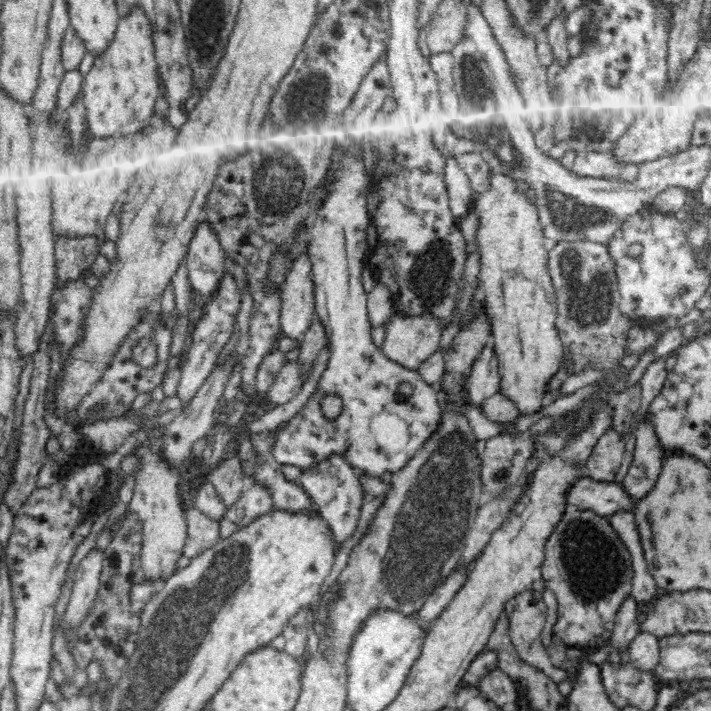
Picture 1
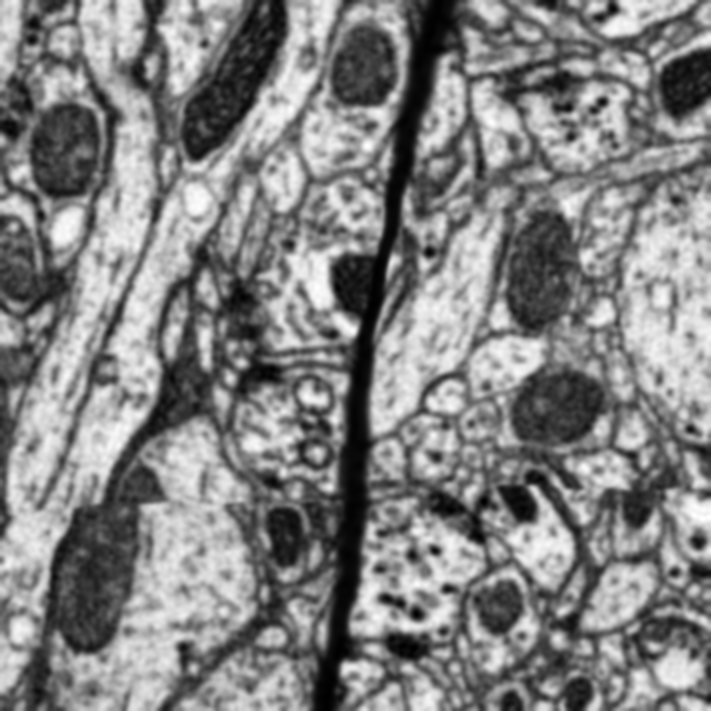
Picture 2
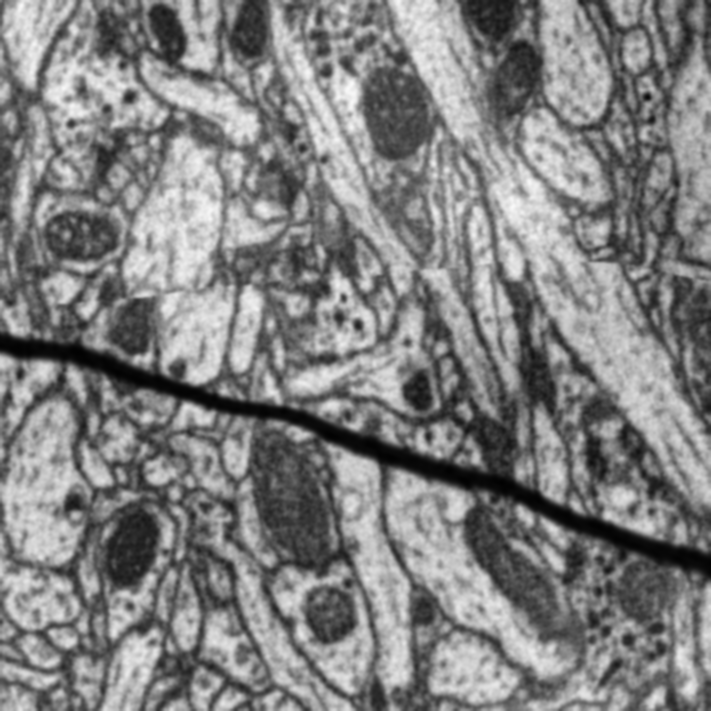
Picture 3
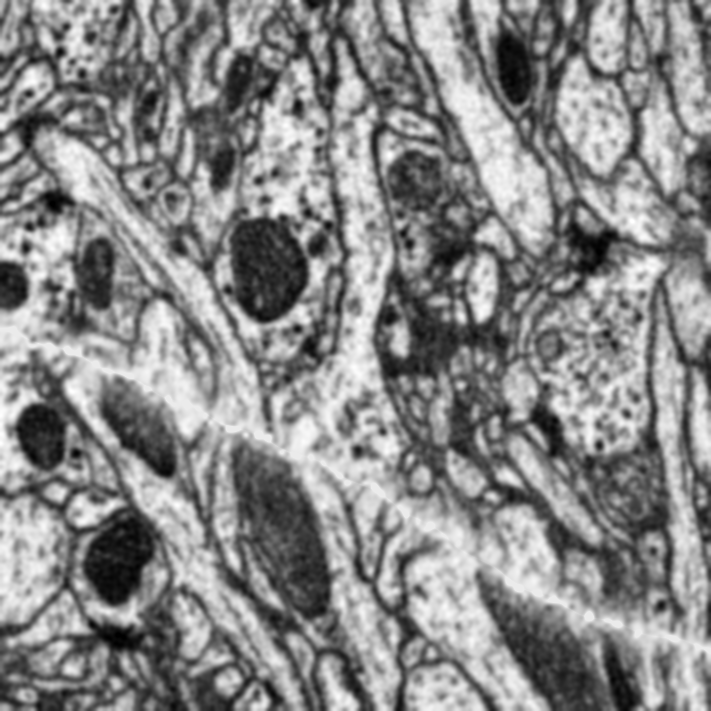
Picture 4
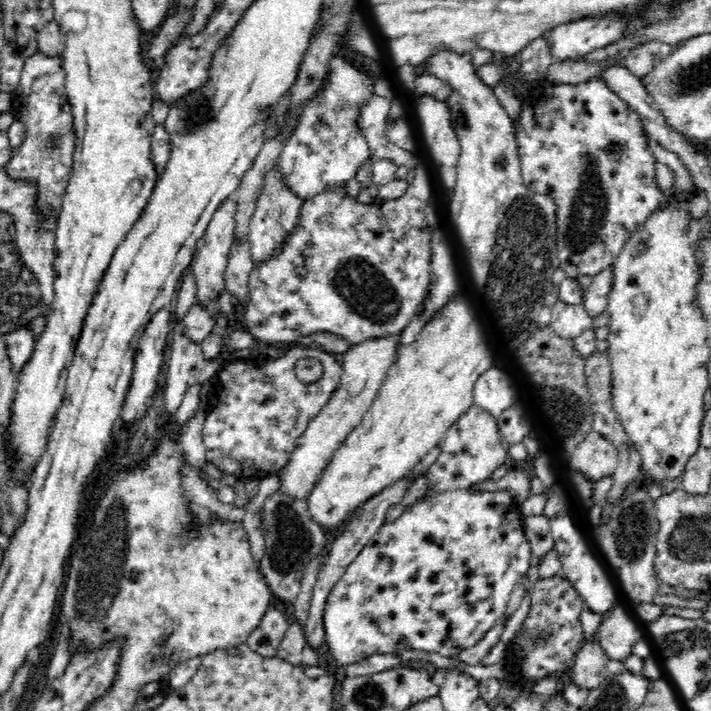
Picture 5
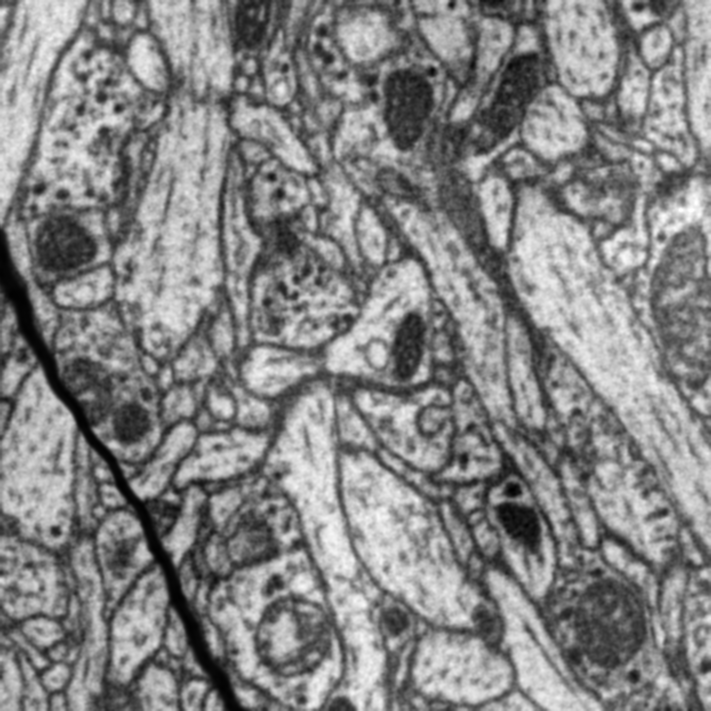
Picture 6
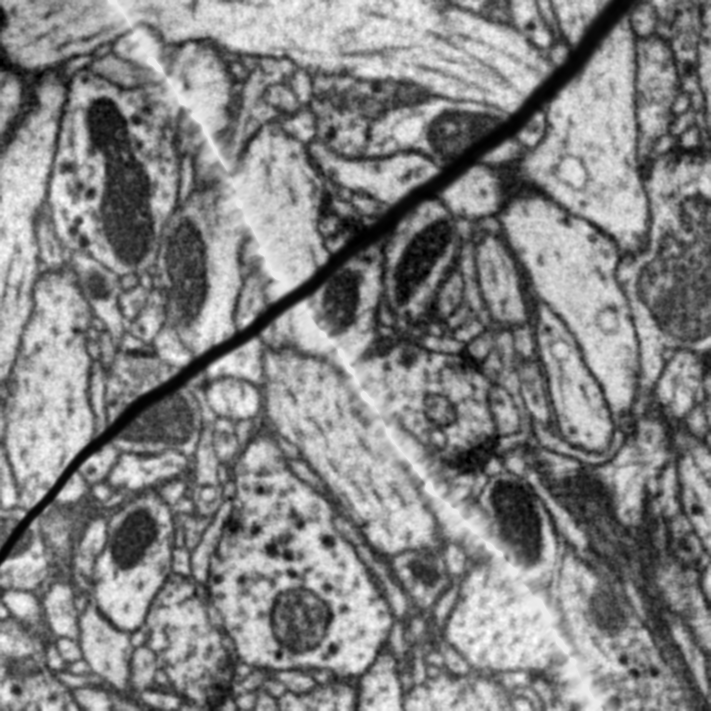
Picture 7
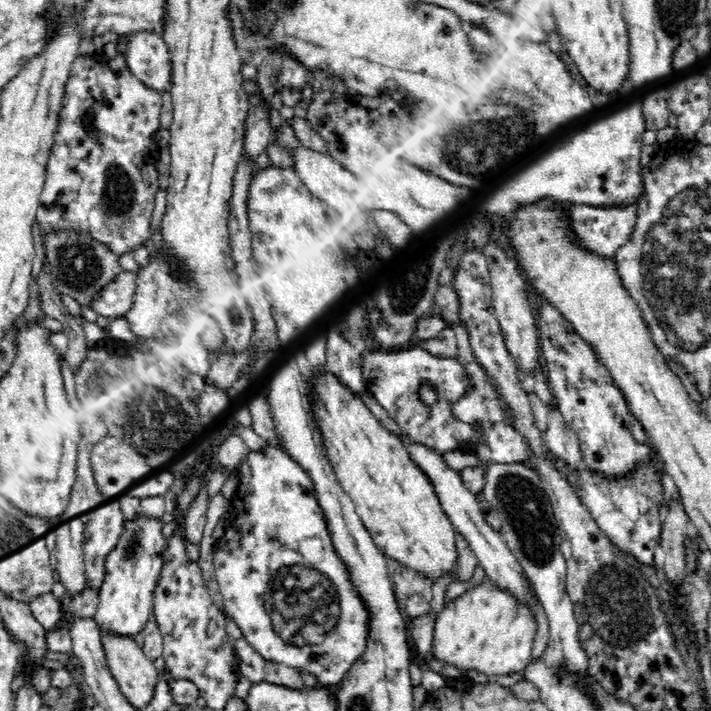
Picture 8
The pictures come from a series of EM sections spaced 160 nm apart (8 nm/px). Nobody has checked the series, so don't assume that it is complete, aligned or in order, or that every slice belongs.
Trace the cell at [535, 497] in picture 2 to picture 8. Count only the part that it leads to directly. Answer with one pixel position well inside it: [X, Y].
[133, 570]

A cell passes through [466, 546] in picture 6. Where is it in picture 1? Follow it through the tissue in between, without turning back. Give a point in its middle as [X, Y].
[255, 501]

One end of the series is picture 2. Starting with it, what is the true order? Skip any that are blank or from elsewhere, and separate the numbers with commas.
2, 5, 7, 8, 6, 3, 1, 4

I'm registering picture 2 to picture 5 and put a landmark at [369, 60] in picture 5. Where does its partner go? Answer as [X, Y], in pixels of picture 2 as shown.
[391, 76]

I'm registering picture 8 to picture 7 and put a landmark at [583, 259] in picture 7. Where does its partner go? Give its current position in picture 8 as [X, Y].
[585, 248]

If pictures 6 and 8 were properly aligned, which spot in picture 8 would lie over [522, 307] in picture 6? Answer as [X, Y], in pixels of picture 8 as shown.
[515, 275]

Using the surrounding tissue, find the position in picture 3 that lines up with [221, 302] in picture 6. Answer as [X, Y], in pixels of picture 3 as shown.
[244, 309]

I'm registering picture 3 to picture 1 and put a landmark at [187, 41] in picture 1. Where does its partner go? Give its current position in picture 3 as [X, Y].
[514, 49]

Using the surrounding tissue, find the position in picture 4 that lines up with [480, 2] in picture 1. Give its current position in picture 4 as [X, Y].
[229, 0]

